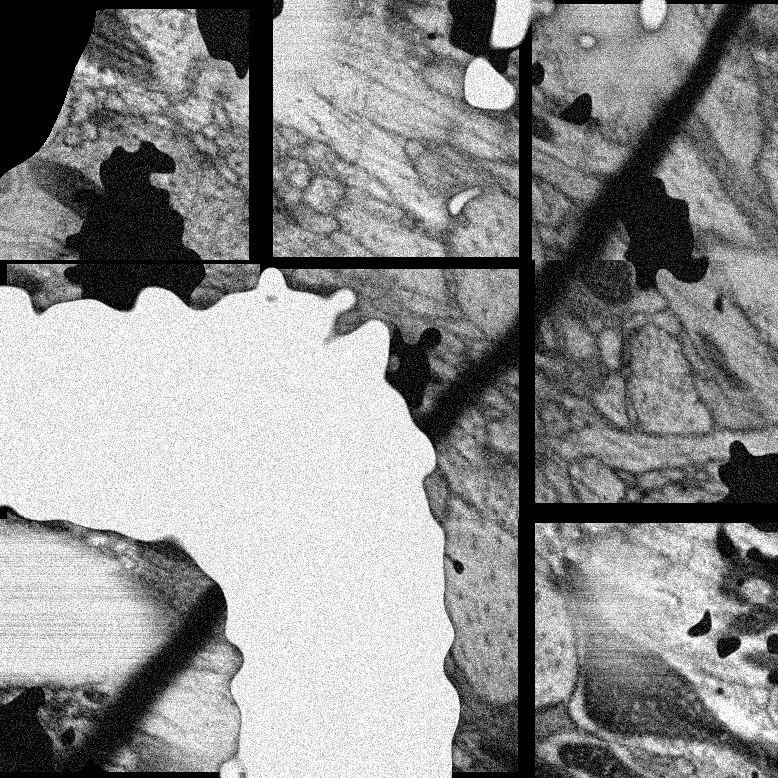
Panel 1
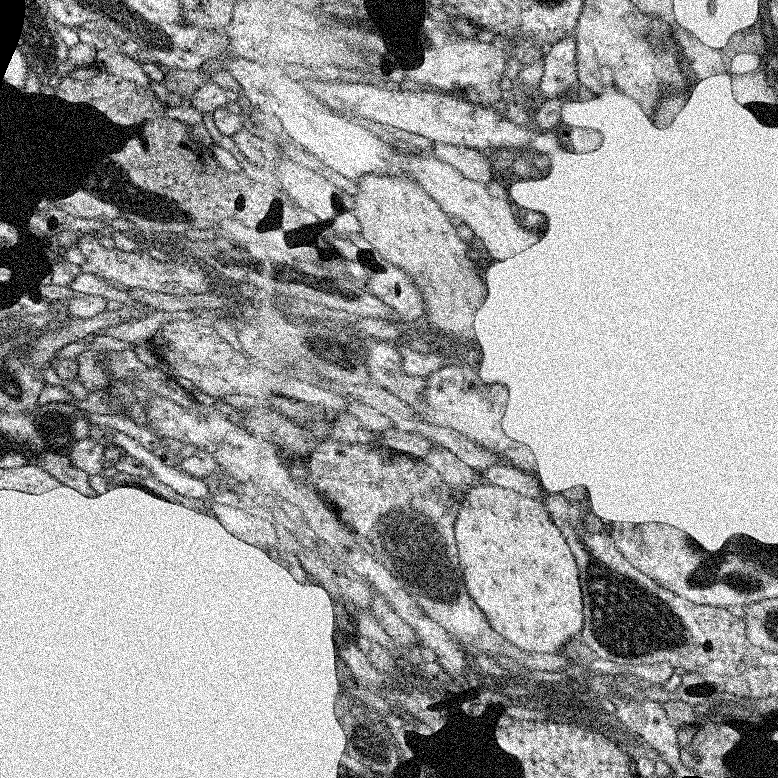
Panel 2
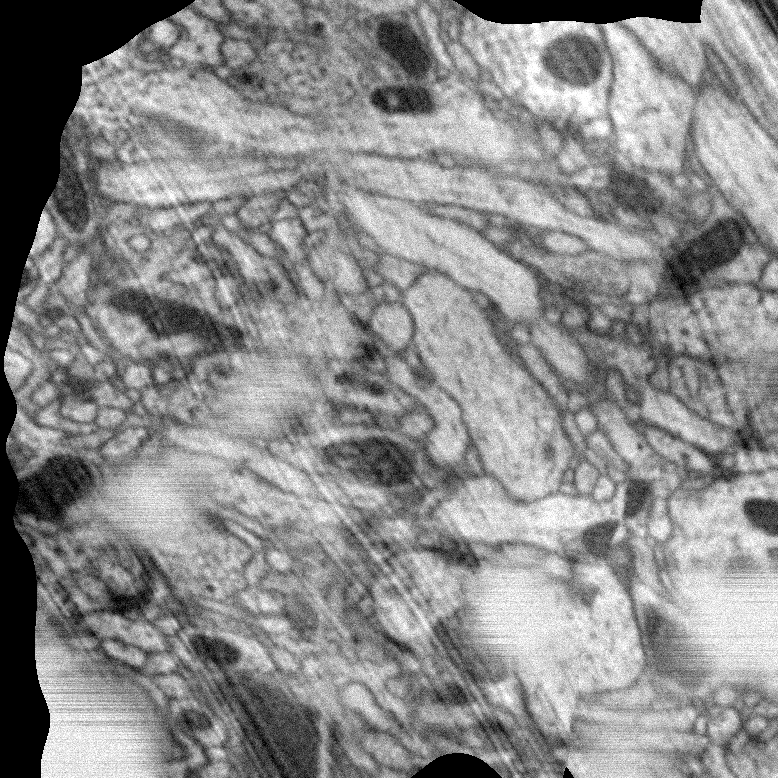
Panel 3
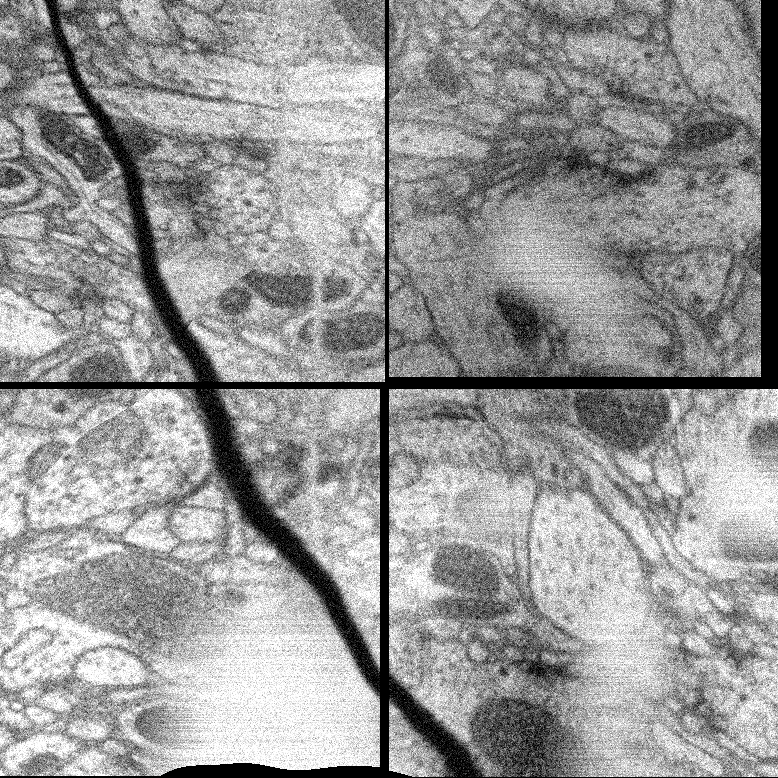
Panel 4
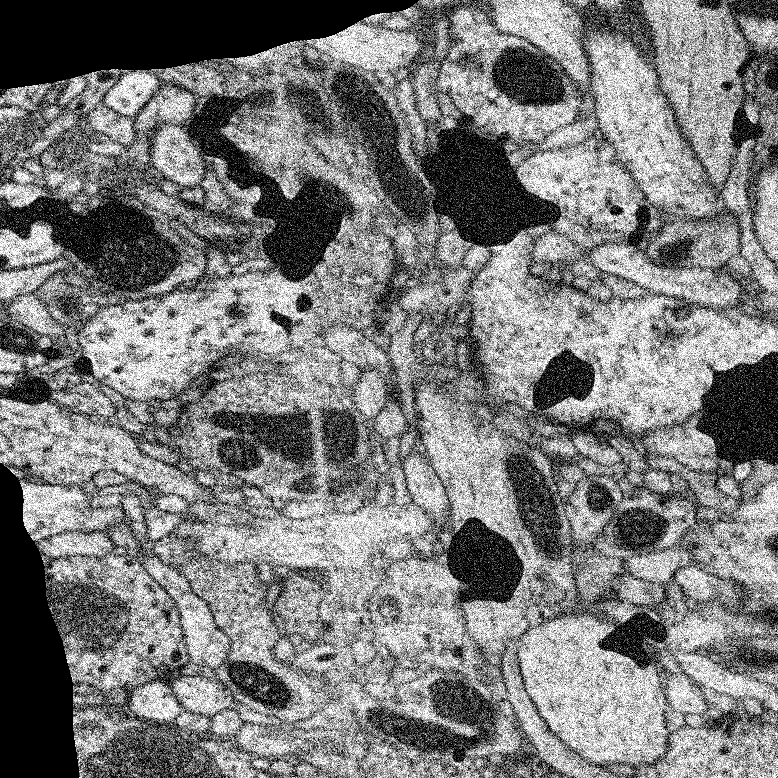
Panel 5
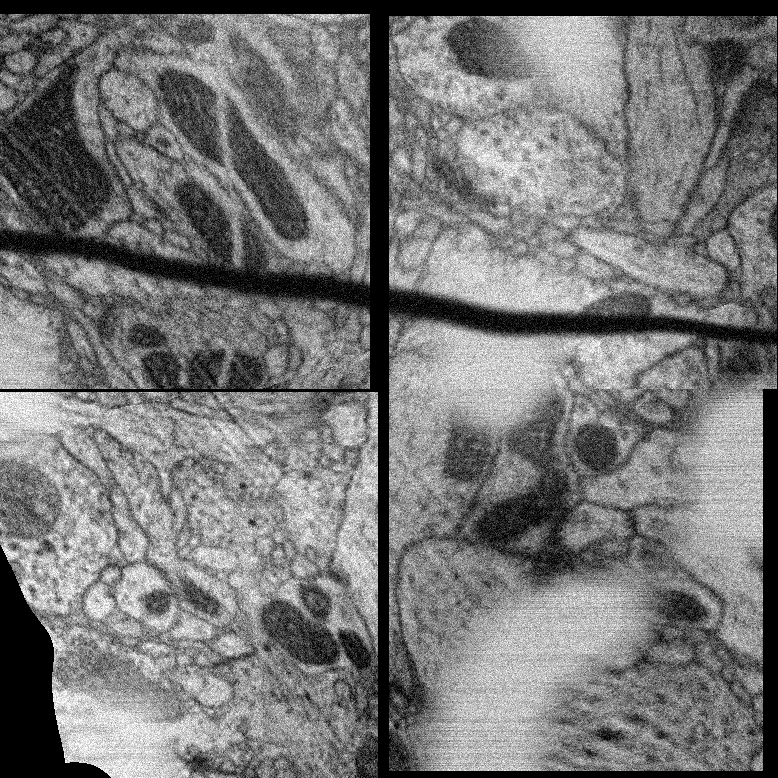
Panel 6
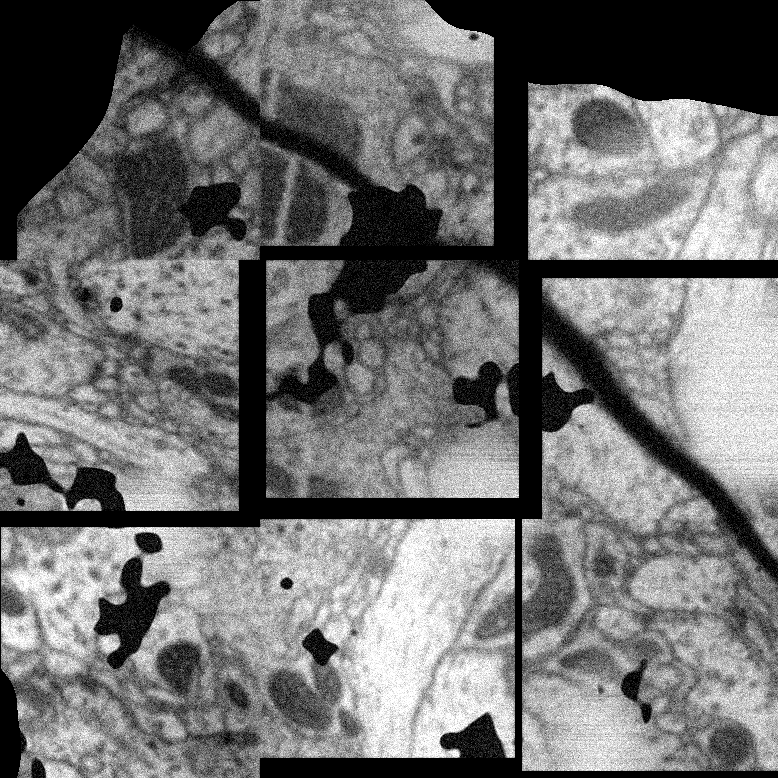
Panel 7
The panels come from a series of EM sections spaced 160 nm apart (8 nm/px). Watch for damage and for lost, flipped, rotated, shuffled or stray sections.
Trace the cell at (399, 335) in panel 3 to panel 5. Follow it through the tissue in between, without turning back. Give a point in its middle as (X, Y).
(371, 393)

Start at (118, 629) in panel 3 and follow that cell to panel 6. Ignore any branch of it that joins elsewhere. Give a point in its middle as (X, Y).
(145, 594)

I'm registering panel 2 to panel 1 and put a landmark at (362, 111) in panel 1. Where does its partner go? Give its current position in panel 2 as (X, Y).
(266, 52)

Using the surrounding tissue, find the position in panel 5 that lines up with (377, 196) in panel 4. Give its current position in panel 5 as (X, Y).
(362, 326)

